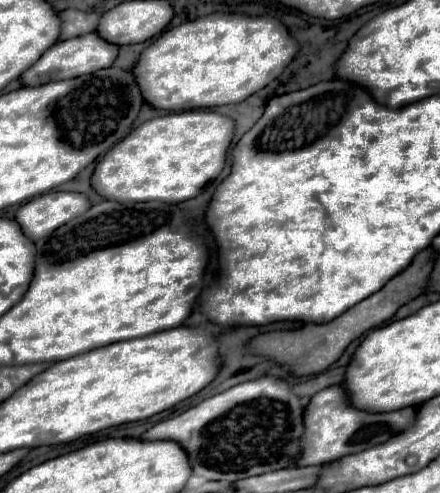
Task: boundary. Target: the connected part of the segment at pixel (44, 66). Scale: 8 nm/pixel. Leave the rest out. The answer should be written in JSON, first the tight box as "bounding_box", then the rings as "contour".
{"bounding_box":[21,32,119,84],"contour":[[[89,32],[83,36],[75,36],[69,40],[63,40],[59,44],[55,44],[55,48],[49,48],[35,66],[31,66],[27,72],[23,72],[21,80],[23,84],[47,84],[51,80],[65,80],[71,76],[81,76],[83,72],[95,72],[99,68],[107,68],[115,62],[119,54],[119,46],[115,44],[107,44],[107,40],[103,40],[97,32]]]}

